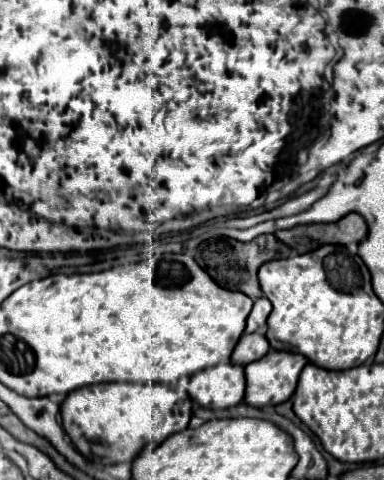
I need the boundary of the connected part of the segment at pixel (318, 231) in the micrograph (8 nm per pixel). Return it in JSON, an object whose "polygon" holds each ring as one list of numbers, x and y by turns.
{"polygon":[[349,213,347,217,343,217,337,223,329,223,329,225,299,225,287,231,277,231,275,237,279,241,283,241,285,245,293,245,293,241,297,241,299,237,309,237,321,245,333,243,333,245,349,245,349,243,359,243,367,237,367,223,361,215,357,213]]}

